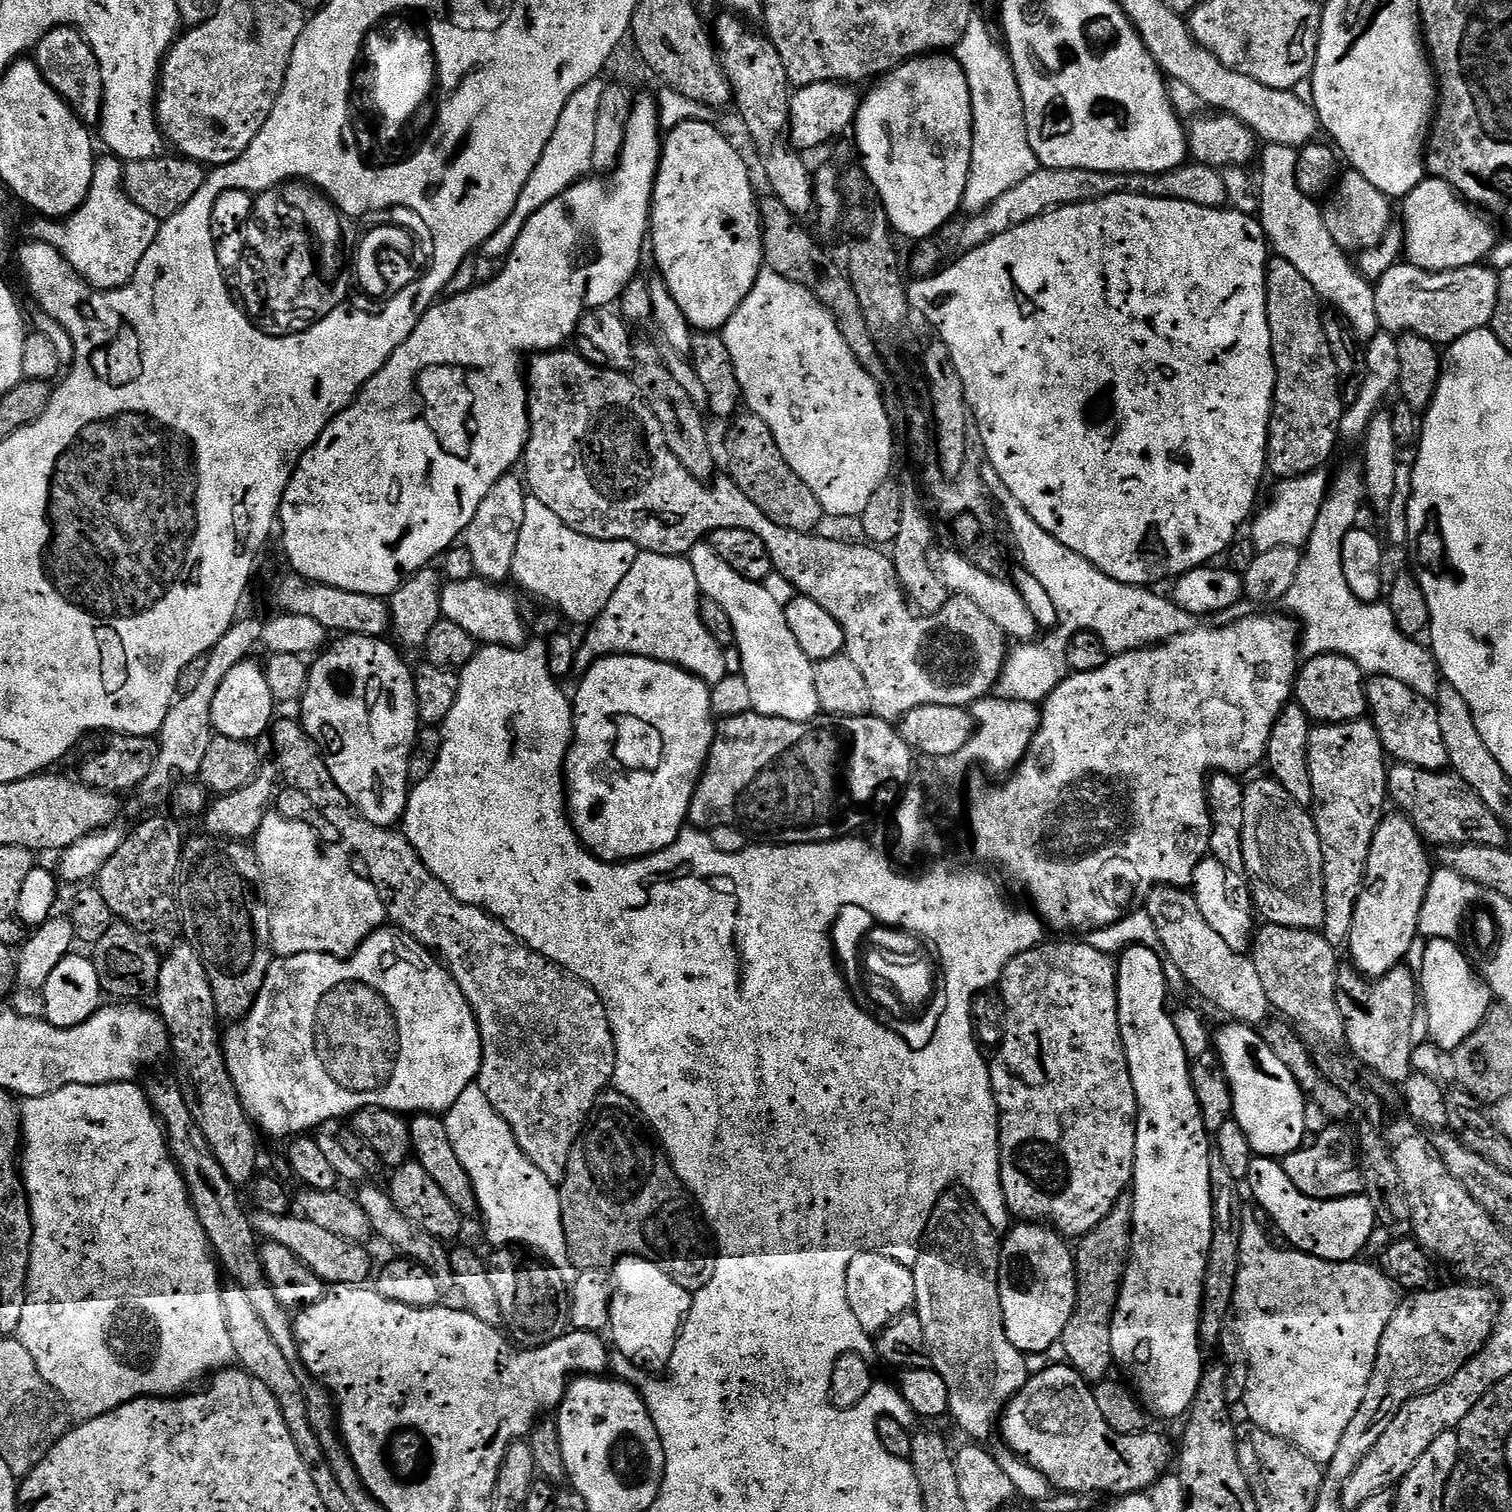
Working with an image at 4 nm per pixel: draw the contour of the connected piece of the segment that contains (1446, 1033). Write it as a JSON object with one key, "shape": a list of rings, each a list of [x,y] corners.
{"shape":[[[1428,940],[1425,943],[1424,953],[1420,956],[1420,972],[1418,968],[1418,988],[1422,993],[1422,1016],[1428,1019],[1427,1039],[1441,1053],[1451,1053],[1459,1044],[1466,1042],[1478,1026],[1486,1018],[1488,1009],[1493,1007],[1494,997],[1492,991],[1488,989],[1488,981],[1483,975],[1478,974],[1472,969],[1472,964],[1468,961],[1468,956],[1459,947],[1461,946],[1454,940]]]}

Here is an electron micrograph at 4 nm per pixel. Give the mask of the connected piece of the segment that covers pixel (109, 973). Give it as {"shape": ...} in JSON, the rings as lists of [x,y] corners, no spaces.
{"shape":[[[113,922],[110,930],[106,930],[106,934],[102,934],[102,938],[91,945],[90,959],[94,970],[98,970],[100,991],[105,997],[113,996],[116,1002],[140,1002],[143,996],[151,997],[155,993],[161,953],[130,925]]]}

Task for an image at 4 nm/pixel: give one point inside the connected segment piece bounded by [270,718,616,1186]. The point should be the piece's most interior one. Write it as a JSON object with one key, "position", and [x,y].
{"position":[548,1051]}

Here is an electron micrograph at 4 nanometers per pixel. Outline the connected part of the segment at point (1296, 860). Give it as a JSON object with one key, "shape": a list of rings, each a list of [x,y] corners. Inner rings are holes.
{"shape":[[[1273,778],[1256,780],[1244,789],[1242,854],[1244,868],[1253,876],[1253,880],[1250,880],[1252,903],[1255,911],[1265,916],[1263,919],[1267,923],[1290,926],[1307,932],[1323,929],[1326,902],[1324,901],[1324,863],[1318,830],[1315,822],[1312,821],[1311,811],[1299,805]]]}

